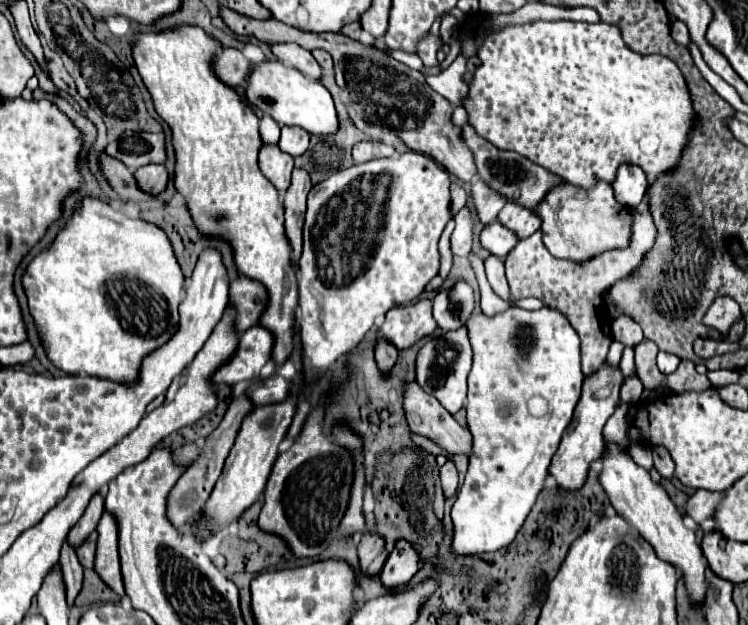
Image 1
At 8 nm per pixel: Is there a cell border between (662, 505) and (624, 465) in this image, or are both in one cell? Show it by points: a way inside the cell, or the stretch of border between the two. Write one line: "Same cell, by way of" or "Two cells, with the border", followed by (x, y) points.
Same cell, by way of (645, 482)

